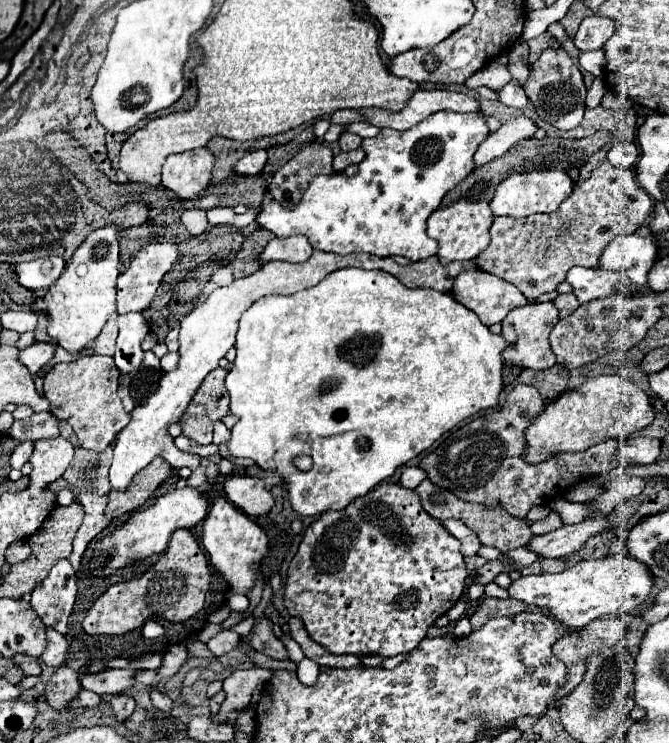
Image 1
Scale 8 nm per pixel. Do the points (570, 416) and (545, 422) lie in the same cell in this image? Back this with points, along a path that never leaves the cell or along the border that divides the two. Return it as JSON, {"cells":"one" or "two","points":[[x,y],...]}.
{"cells":"one","points":[[557,417]]}

